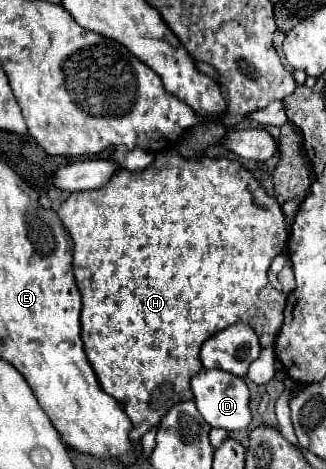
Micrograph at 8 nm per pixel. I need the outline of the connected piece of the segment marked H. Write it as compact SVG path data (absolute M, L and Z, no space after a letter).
M177 150L157 154L155 162L143 170L143 172L129 172L129 170L119 170L111 176L111 180L97 188L97 190L87 190L87 192L73 192L59 208L61 214L59 218L71 232L75 240L75 252L73 252L73 266L75 266L75 280L83 296L83 310L81 310L81 338L85 344L85 354L99 378L101 388L117 398L121 402L123 410L133 422L131 430L131 440L139 442L141 436L151 428L157 426L163 414L177 402L183 400L193 400L193 392L189 388L191 376L195 376L203 364L199 360L199 350L201 344L217 334L219 330L243 322L249 324L255 334L259 336L259 342L263 348L273 348L275 346L275 334L279 334L279 326L283 326L283 294L275 290L269 280L267 280L267 270L277 254L281 254L287 230L285 230L285 216L281 212L281 206L274 197L267 196L259 180L245 170L239 162L229 160L229 158L207 158L201 156L197 160L183 158Z

